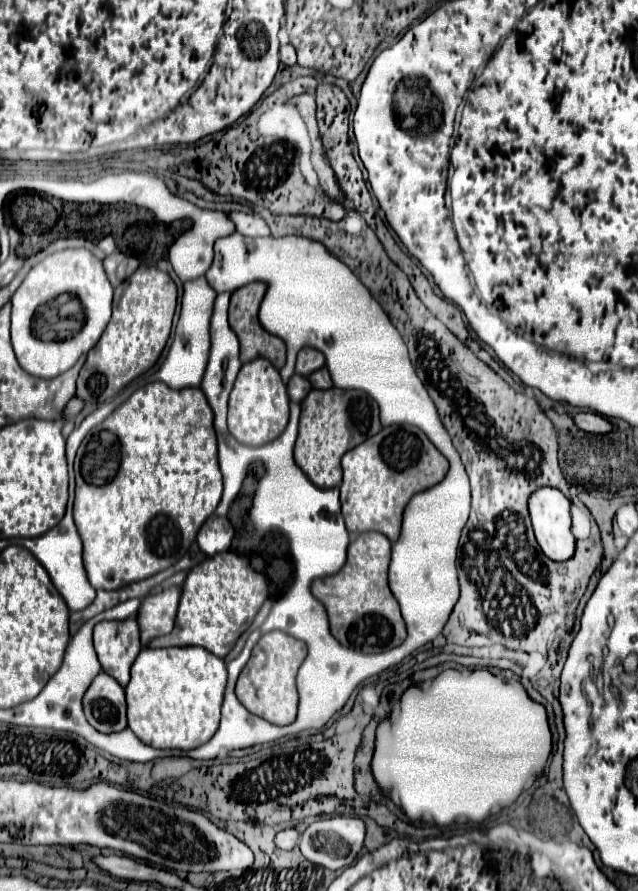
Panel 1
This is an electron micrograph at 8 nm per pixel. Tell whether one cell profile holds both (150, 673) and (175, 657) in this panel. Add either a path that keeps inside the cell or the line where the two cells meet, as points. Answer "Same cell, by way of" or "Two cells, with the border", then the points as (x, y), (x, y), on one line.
Same cell, by way of (175, 662)

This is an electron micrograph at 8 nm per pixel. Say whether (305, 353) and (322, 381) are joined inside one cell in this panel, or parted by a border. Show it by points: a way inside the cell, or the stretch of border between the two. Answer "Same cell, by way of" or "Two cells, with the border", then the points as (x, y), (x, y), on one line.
Two cells, with the border (308, 377), (310, 376), (310, 374), (316, 372), (316, 370), (320, 370), (320, 368), (326, 366)

